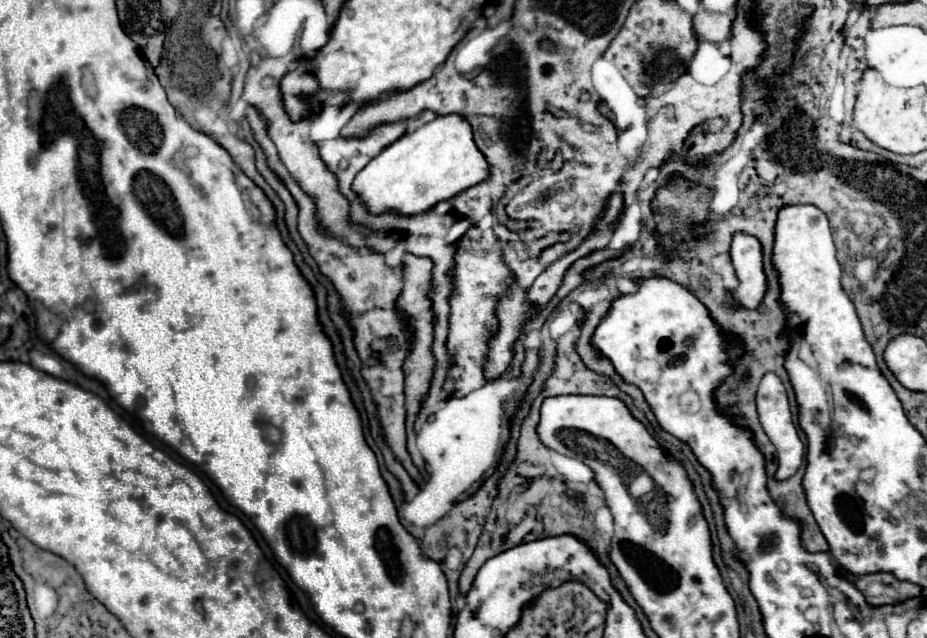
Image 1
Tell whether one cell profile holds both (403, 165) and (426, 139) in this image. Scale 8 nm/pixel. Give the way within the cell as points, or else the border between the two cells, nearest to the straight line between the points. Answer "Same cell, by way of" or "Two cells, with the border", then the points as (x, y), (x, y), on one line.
Same cell, by way of (426, 140)

